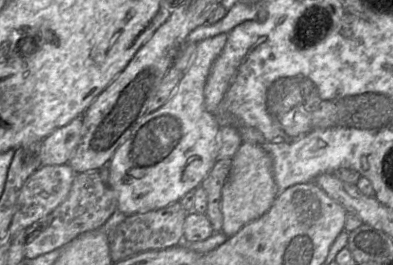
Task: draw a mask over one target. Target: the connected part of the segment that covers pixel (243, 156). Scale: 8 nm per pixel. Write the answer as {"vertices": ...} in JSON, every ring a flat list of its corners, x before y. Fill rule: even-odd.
{"vertices":[[243,142,232,159,229,177,222,189,223,226,221,232,233,237,242,227,260,218,279,194,271,156,259,145]]}

